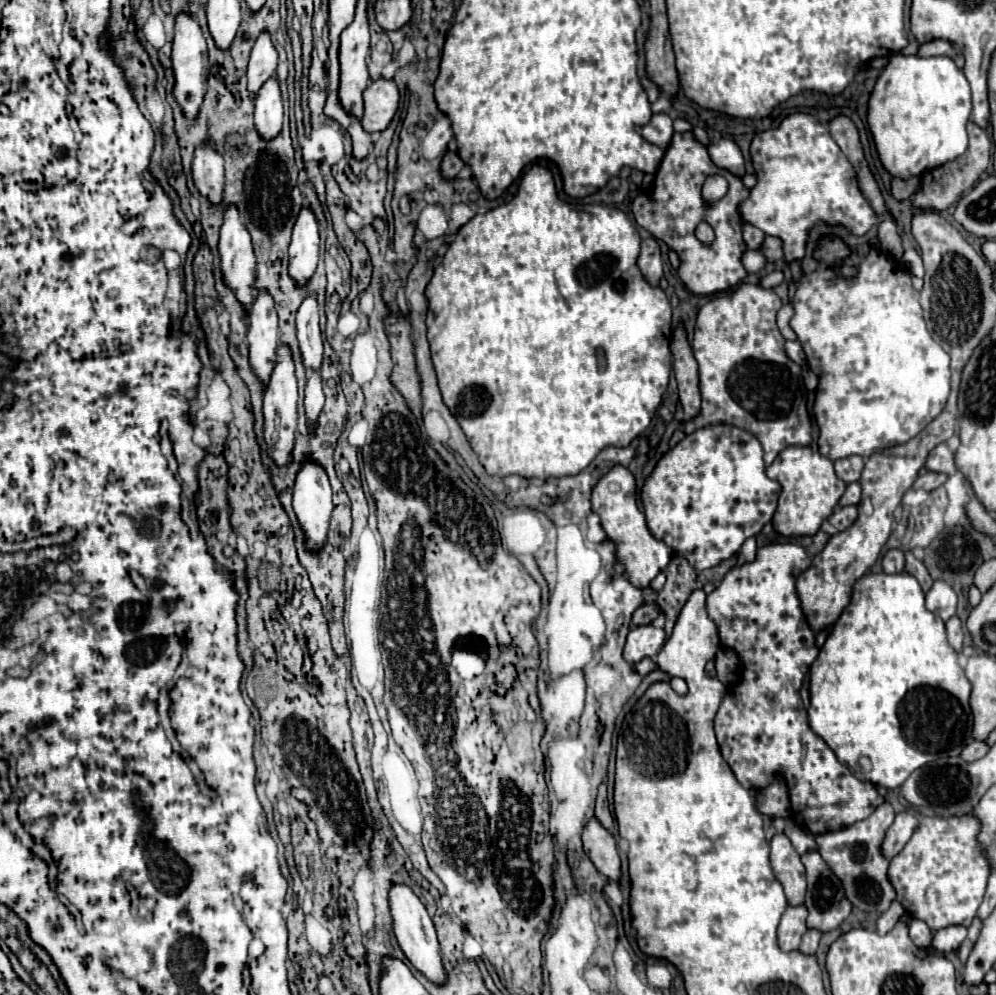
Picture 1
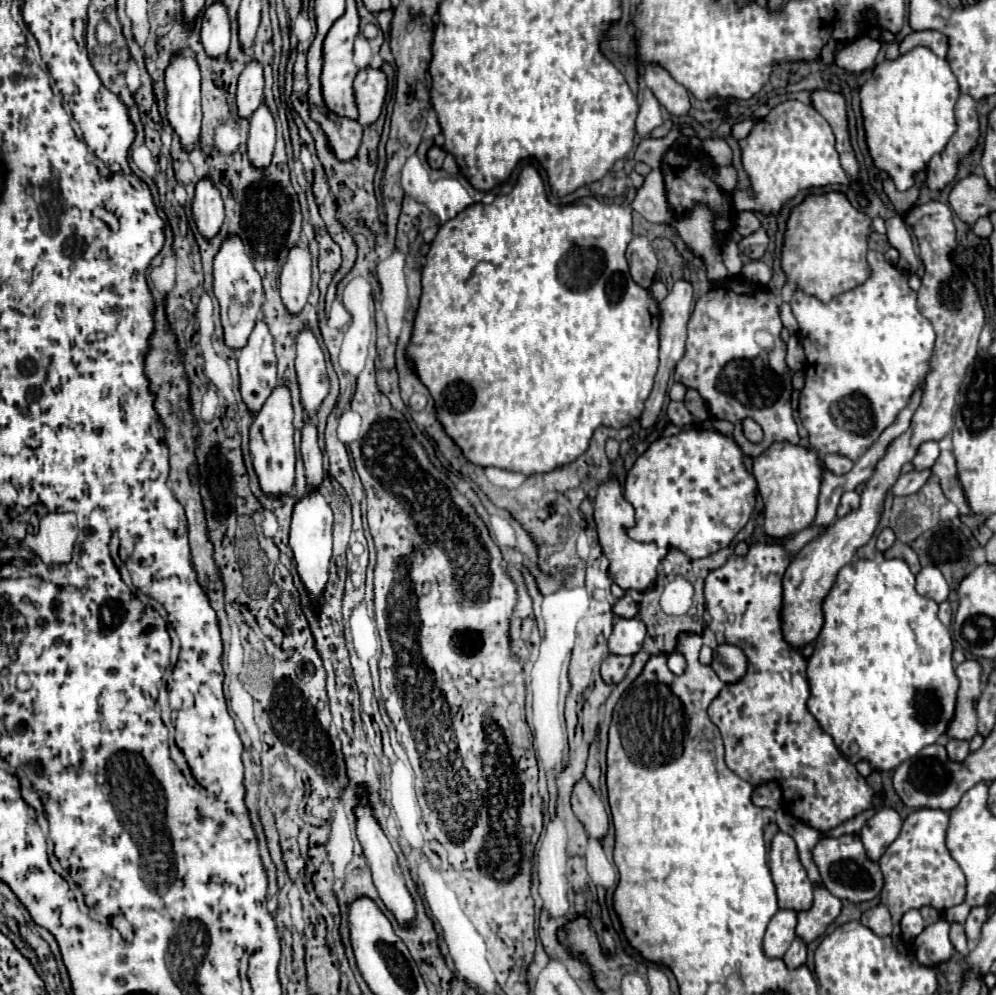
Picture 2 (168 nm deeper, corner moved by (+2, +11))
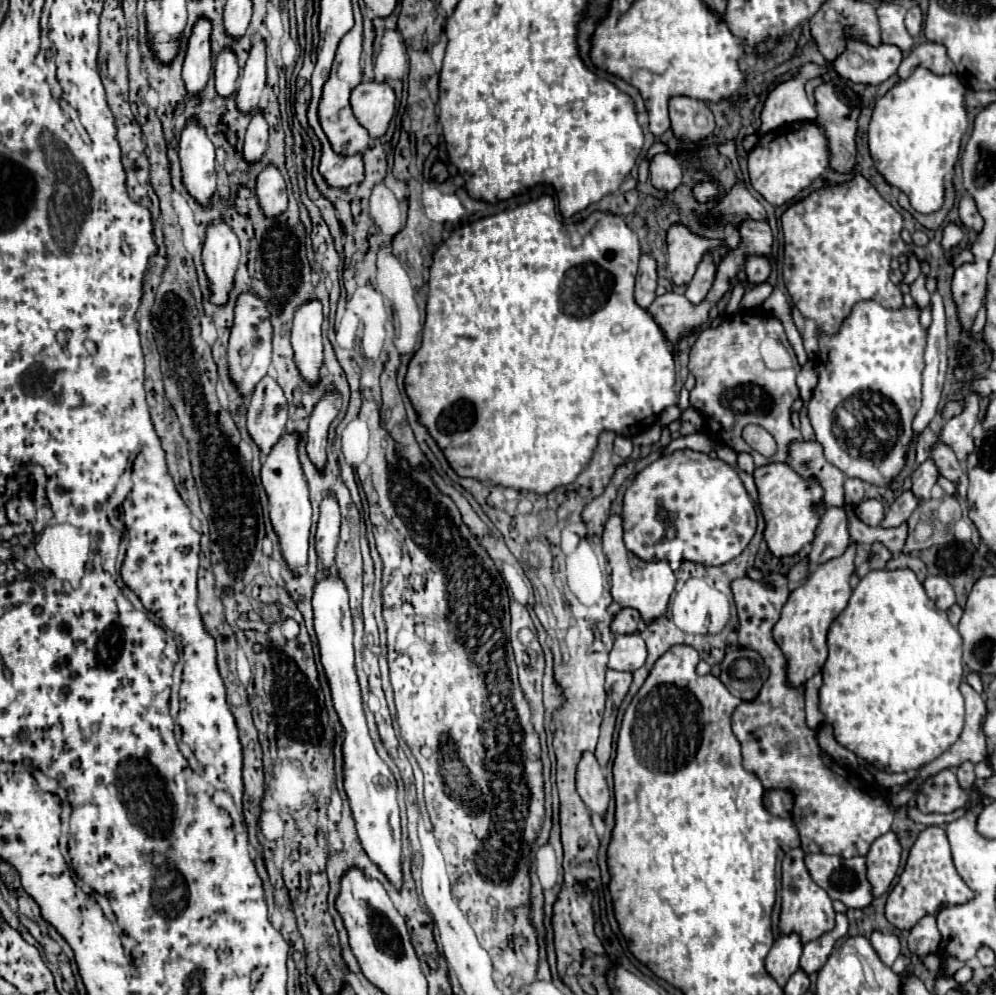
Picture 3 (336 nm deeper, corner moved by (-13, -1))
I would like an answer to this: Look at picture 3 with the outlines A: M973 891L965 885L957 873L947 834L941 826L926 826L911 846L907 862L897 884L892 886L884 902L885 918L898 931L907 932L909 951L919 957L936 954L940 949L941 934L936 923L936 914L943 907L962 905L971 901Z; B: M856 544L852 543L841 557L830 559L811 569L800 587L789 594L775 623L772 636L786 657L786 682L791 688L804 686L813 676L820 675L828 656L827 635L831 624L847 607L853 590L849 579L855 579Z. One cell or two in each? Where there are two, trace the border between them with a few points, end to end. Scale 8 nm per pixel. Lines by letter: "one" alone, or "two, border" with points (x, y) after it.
A: two, border (935, 914), (924, 915), (907, 932)
B: one

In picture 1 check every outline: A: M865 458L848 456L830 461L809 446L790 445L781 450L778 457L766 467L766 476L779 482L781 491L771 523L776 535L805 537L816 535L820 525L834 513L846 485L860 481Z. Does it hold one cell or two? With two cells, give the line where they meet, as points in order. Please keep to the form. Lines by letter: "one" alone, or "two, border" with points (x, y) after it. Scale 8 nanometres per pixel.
A: two, border (833, 461), (832, 465), (835, 473), (846, 484)

